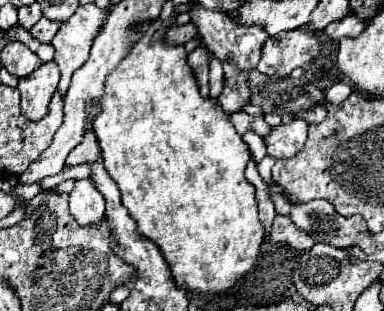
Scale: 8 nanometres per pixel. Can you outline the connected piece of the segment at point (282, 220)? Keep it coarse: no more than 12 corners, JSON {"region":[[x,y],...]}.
{"region":[[287,216],[273,220],[269,240],[307,250],[311,236],[297,230]]}

